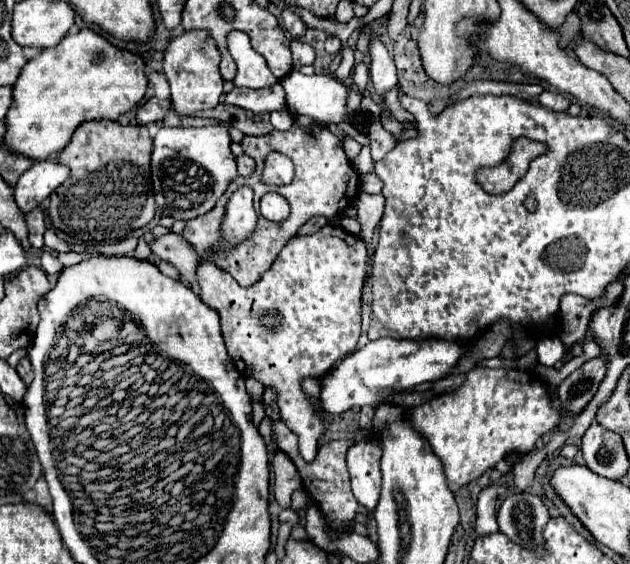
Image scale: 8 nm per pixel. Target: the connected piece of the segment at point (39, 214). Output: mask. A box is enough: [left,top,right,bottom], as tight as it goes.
[23,206,45,248]

